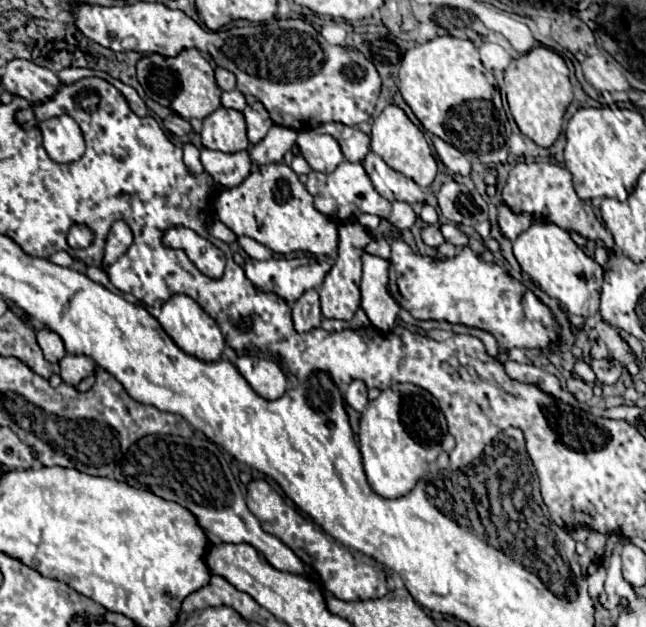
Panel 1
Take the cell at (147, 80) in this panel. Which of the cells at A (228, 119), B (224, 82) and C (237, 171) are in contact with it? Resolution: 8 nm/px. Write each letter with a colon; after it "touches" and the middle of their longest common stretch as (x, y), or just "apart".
A: touches (212, 112)
B: touches (215, 79)
C: apart

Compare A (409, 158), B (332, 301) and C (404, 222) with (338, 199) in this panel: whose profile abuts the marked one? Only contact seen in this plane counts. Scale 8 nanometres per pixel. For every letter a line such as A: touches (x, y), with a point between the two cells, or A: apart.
A: apart
B: touches (347, 221)
C: touches (391, 211)

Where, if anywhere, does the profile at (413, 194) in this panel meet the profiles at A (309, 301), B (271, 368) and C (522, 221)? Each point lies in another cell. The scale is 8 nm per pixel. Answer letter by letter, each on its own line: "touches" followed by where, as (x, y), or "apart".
A: apart
B: apart
C: apart

